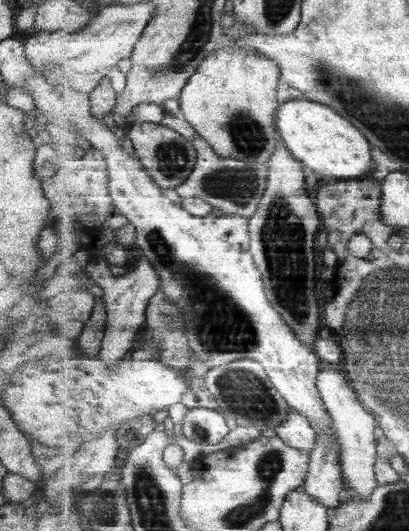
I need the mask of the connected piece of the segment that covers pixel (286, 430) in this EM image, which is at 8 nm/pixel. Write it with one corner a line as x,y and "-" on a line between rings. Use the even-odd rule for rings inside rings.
290,407
287,420
277,428
276,434
283,439
285,444
295,449
307,453
315,450
316,430
311,426
311,421
292,407

